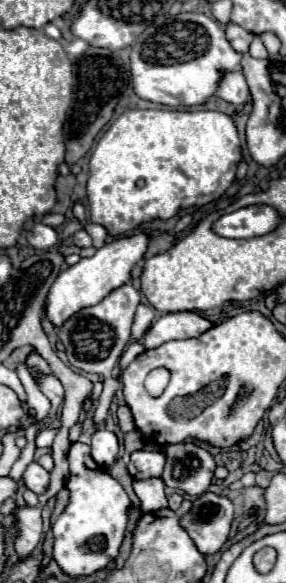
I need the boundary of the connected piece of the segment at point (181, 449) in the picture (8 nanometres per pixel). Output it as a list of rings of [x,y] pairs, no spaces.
[[[192,441],[164,445],[162,449],[166,453],[162,481],[168,487],[180,489],[188,495],[202,495],[210,487],[216,461],[206,449],[198,447]]]

